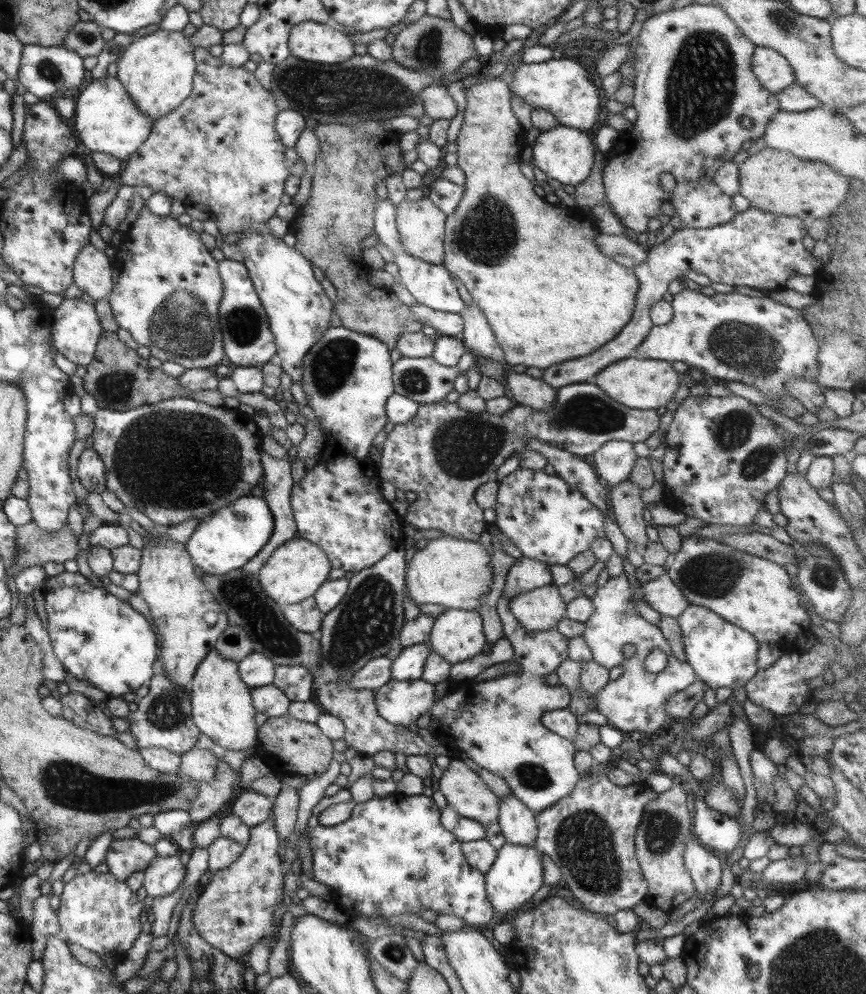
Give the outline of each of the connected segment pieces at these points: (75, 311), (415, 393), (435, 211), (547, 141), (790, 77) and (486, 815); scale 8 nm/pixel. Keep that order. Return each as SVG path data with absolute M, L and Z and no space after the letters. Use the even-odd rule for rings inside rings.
M64 298L56 308L52 309L50 332L53 347L57 352L76 366L86 367L93 360L95 347L102 329L91 302L83 302L77 298Z
M431 356L425 358L400 357L392 362L393 393L406 396L409 400L419 404L429 404L443 400L454 387L455 378L459 375L457 368L443 366L433 360Z
M423 197L419 200L404 198L394 209L395 226L404 252L432 265L441 265L444 259L444 220L445 214L441 212L429 199Z
M559 125L540 133L530 147L533 155L532 165L545 173L547 178L551 178L561 185L574 187L589 175L594 162L593 152L596 150L592 134Z
M765 46L753 48L751 70L759 84L773 95L777 95L795 80L795 74L785 57Z
M451 760L437 780L438 791L457 814L473 819L484 827L496 822L499 798L489 790L472 765L465 760Z

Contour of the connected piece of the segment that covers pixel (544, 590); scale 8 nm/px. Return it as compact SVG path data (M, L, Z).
M552 584L541 586L508 598L510 614L526 631L546 631L564 618L566 604Z

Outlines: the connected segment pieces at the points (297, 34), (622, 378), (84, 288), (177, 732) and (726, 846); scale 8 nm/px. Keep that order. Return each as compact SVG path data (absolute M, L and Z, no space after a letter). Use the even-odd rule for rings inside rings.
M300 22L287 38L289 56L319 64L345 62L353 56L354 44L332 23Z
M635 357L609 363L600 370L594 386L603 390L611 400L635 410L656 410L673 399L678 390L679 374L670 362Z
M90 243L83 246L73 261L72 282L83 294L91 296L93 302L107 297L112 289L109 258L103 251L97 250L97 248L94 248Z
M154 671L149 678L148 692L137 703L137 710L127 716L129 734L137 748L159 746L175 754L183 754L195 747L200 731L191 722L190 694L187 687L175 686L162 671Z
M702 793L694 798L693 812L692 833L698 842L708 849L731 853L740 840L736 819L709 808Z

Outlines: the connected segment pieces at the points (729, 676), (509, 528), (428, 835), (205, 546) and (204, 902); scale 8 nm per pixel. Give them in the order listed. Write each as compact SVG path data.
M690 605L676 618L681 629L681 643L686 663L697 678L711 689L743 687L758 671L756 666L757 642L746 630L729 624L703 606Z
M517 469L502 478L498 483L494 524L505 537L513 541L513 545L521 551L521 556L550 564L566 565L579 552L589 549L591 541L597 537L605 537L605 520L597 507L591 505L585 497L565 484L555 474L546 474L543 470Z
M340 788L335 796L324 796L311 809L305 824L308 846L313 856L312 880L325 884L340 908L353 908L363 916L381 916L385 919L395 914L414 914L417 918L421 909L428 908L436 915L450 914L461 918L465 926L477 929L494 918L491 903L485 895L483 873L465 861L461 842L441 826L440 809L431 798L422 794L407 796L395 790L385 797L374 796L356 803L348 819L342 823L324 826L317 821L324 808L350 799L350 792L345 788Z
M243 495L235 502L213 511L192 530L185 542L185 550L195 566L209 575L226 574L241 568L263 548L273 530L273 515L261 497Z
M272 812L269 813L267 820L261 824L249 827L249 840L241 851L241 854L235 862L225 869L216 870L211 879L205 886L201 886L197 900L192 910L192 923L196 928L199 940L209 943L217 951L225 954L229 958L245 958L249 954L249 949L253 949L253 945L257 945L261 939L269 939L269 950L277 943L279 928L275 928L275 918L273 911L277 909L277 905L283 902L282 888L282 870L281 862L277 854L279 846L279 836L275 831L275 823L273 823Z

